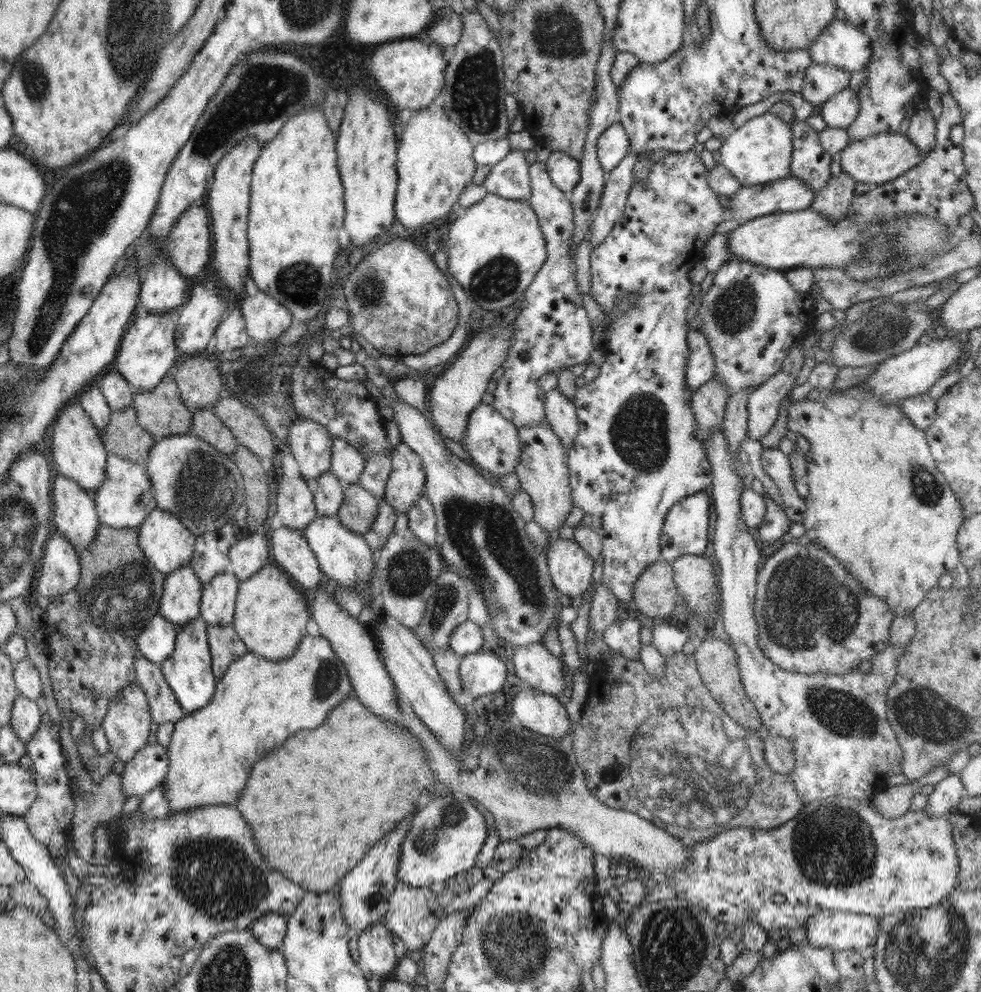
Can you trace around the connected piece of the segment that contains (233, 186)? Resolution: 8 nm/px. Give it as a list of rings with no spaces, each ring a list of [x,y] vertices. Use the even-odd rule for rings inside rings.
[[[244,137],[238,145],[232,147],[214,170],[211,192],[206,202],[210,220],[211,234],[215,239],[215,250],[212,252],[212,270],[218,274],[224,290],[242,290],[249,274],[250,246],[248,245],[248,213],[250,206],[250,187],[253,167],[260,156],[262,146],[252,137]]]

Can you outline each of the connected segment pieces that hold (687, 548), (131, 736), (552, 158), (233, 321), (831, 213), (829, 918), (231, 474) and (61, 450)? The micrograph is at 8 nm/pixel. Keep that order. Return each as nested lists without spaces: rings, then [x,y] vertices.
[[[700,491],[677,503],[674,503],[666,513],[661,530],[661,559],[671,563],[679,556],[686,554],[702,555],[708,546],[708,522],[710,522],[710,502],[708,495]]]
[[[136,682],[127,684],[110,700],[100,731],[104,732],[109,742],[109,751],[117,756],[117,760],[129,761],[143,746],[149,744],[152,716],[148,706],[146,693]]]
[[[552,151],[546,160],[546,169],[552,183],[566,194],[580,182],[579,161],[564,152]]]
[[[231,309],[215,330],[218,352],[242,348],[250,340],[241,309]]]
[[[844,173],[838,178],[830,178],[828,184],[817,192],[810,209],[823,214],[828,220],[838,222],[847,216],[847,208],[851,205],[856,181],[850,175]]]
[[[822,910],[805,922],[805,928],[807,941],[816,948],[859,951],[875,943],[879,918],[852,911]]]
[[[192,432],[155,441],[145,464],[156,507],[179,517],[196,537],[224,526],[246,500],[243,476],[232,456],[216,450]]]
[[[78,400],[66,405],[50,428],[50,460],[54,460],[57,474],[75,480],[90,496],[96,494],[105,479],[108,452],[99,432]]]

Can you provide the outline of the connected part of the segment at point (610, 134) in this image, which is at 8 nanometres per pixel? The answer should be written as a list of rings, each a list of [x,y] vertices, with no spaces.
[[[612,124],[597,141],[597,156],[602,169],[610,173],[624,160],[624,155],[630,149],[626,131],[619,124]]]

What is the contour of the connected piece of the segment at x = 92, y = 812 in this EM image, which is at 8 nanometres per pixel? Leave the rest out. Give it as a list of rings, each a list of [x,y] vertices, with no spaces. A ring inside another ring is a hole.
[[[68,719],[61,720],[59,729],[59,742],[63,750],[63,755],[67,759],[67,773],[70,777],[72,787],[74,787],[73,801],[74,814],[71,820],[71,845],[76,850],[76,854],[86,862],[94,860],[94,831],[100,823],[110,822],[114,817],[120,817],[121,811],[126,801],[121,791],[120,774],[111,772],[104,776],[99,784],[95,784],[89,772],[85,769],[79,757],[77,742],[74,742],[70,735],[70,726],[72,721]]]

